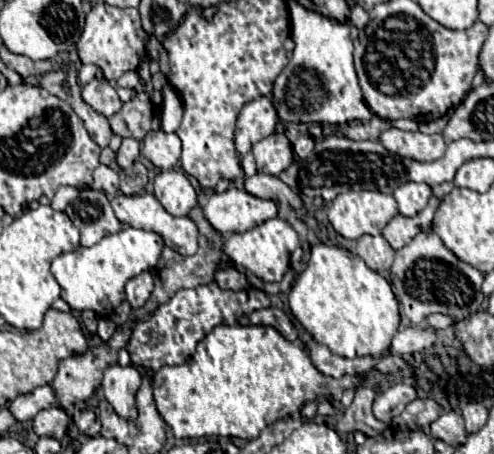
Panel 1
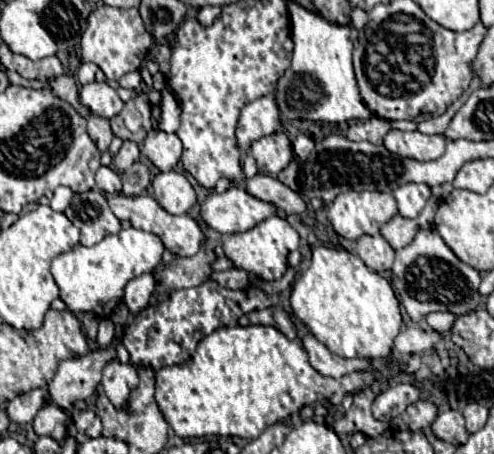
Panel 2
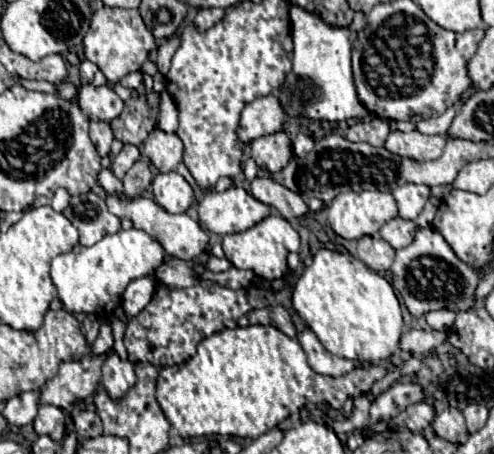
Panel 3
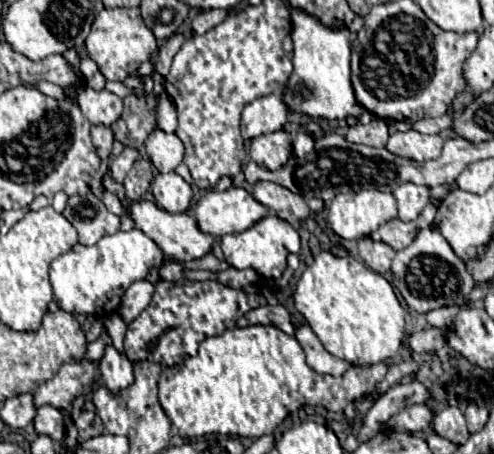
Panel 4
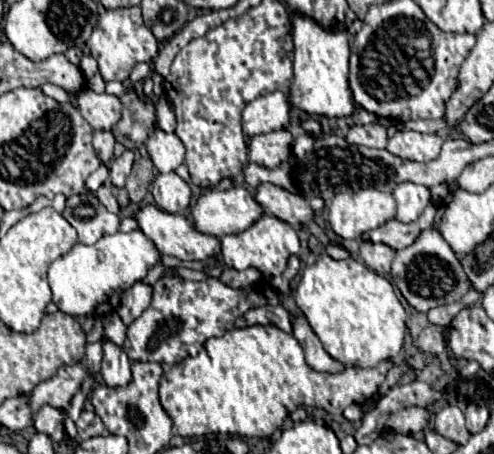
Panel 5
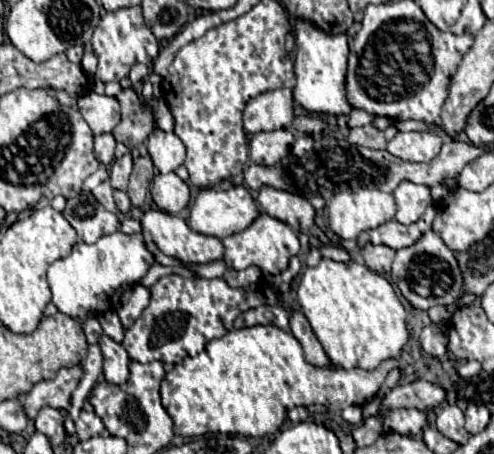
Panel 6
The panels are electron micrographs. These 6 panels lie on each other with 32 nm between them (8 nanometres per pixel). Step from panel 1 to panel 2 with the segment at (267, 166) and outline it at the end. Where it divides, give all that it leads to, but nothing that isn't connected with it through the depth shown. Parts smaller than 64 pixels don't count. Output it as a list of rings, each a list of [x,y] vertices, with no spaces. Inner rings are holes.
[[[270,134],[260,138],[252,144],[252,156],[256,158],[258,170],[262,174],[276,176],[280,170],[284,170],[292,160],[292,144],[286,134]]]

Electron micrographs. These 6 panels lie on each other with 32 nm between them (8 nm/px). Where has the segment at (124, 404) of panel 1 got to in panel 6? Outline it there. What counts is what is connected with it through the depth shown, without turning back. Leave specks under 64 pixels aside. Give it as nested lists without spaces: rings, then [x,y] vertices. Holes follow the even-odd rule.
[[[102,336],[100,348],[102,348],[102,354],[104,354],[102,374],[104,374],[106,382],[124,384],[128,380],[128,364],[130,364],[130,358],[128,358],[124,346],[114,342],[108,336]]]

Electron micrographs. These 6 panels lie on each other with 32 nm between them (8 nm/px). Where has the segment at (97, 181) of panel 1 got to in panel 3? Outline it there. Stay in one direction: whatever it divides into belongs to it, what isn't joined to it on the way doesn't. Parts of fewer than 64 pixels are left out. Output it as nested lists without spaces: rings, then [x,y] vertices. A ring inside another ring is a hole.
[[[102,168],[96,176],[96,182],[106,190],[106,192],[116,192],[118,196],[122,196],[122,182],[108,170],[108,168]]]

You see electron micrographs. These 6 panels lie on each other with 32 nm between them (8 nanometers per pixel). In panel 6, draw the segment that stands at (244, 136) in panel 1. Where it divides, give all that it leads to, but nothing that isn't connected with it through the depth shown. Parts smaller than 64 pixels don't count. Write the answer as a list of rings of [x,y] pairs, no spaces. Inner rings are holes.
[[[282,88],[274,92],[264,92],[246,104],[244,132],[256,134],[270,132],[276,128],[290,128],[294,118],[292,110],[294,110],[292,90]]]

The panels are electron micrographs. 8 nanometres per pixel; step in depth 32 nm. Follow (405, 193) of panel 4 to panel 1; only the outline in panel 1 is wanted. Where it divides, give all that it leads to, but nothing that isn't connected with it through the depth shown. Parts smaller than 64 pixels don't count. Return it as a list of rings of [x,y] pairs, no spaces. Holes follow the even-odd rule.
[[[406,182],[394,190],[398,210],[404,216],[416,216],[428,204],[430,196],[432,196],[430,186],[418,182]]]

